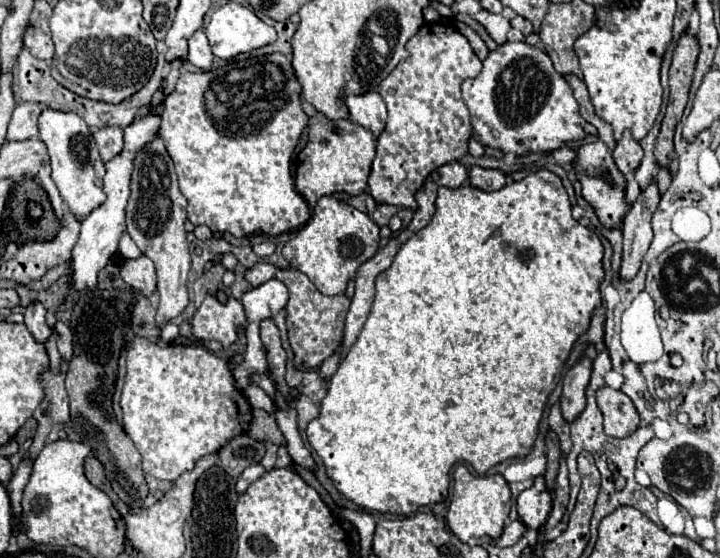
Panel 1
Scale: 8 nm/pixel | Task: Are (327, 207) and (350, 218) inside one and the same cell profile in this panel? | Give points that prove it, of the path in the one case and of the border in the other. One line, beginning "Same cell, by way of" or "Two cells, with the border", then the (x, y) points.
Same cell, by way of (339, 210)

